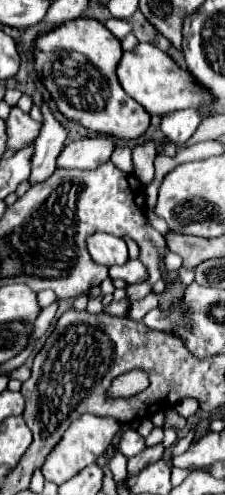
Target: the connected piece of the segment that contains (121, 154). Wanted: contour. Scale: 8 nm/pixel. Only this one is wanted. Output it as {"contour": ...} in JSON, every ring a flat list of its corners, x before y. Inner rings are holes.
{"contour":[[128,146,117,147,115,153,113,153,113,157,111,157,111,161,113,161,119,169,123,169,123,171,127,171,127,173,133,173,133,171,135,171,132,150]]}

